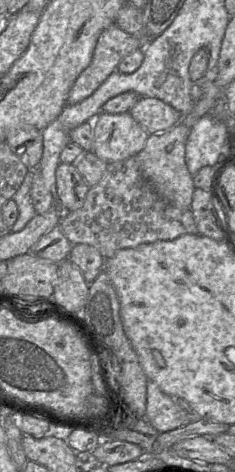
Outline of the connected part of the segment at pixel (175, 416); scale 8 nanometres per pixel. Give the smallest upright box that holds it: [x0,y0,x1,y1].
[145,380,196,433]

